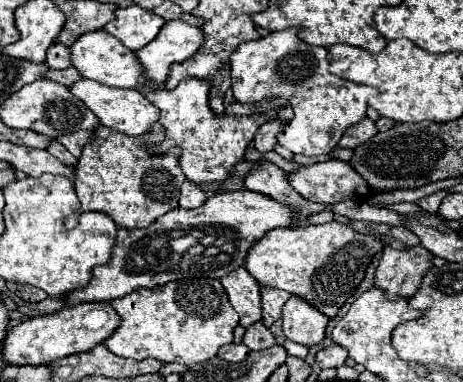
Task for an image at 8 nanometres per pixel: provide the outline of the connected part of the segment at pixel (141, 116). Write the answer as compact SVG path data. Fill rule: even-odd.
M81 78L69 88L97 118L103 126L109 126L113 130L119 130L129 136L139 136L145 134L153 122L157 122L159 110L139 92L139 90L121 90L121 88L111 88L93 80Z

